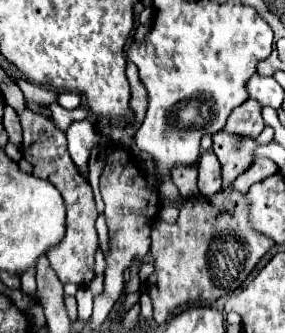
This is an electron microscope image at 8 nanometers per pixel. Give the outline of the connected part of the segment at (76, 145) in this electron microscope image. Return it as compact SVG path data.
M93 120L73 122L65 134L69 140L69 156L75 162L75 166L79 168L81 176L87 178L89 176L89 156L91 156L91 150L99 142L95 122Z

